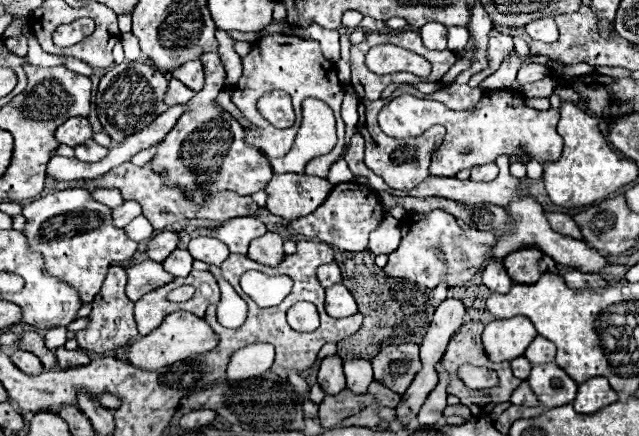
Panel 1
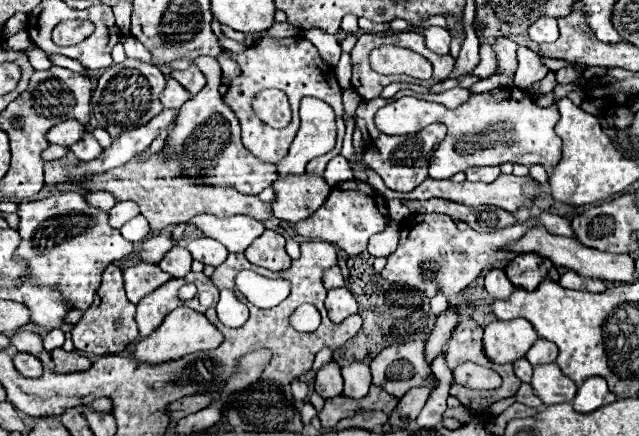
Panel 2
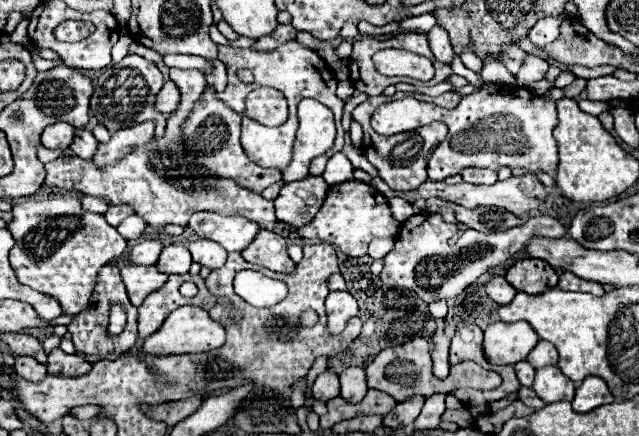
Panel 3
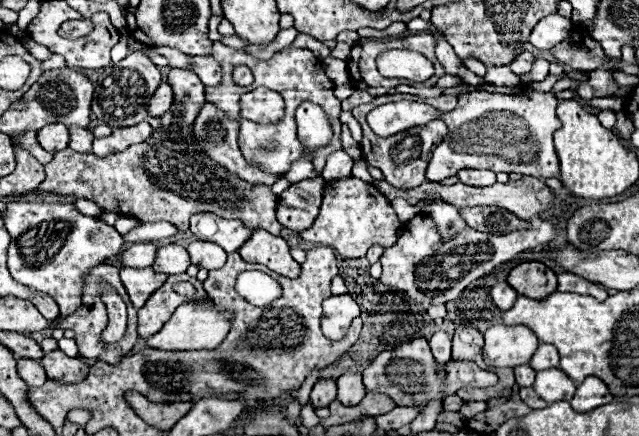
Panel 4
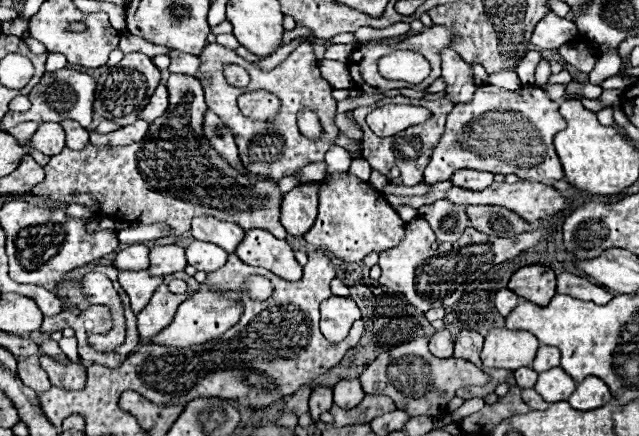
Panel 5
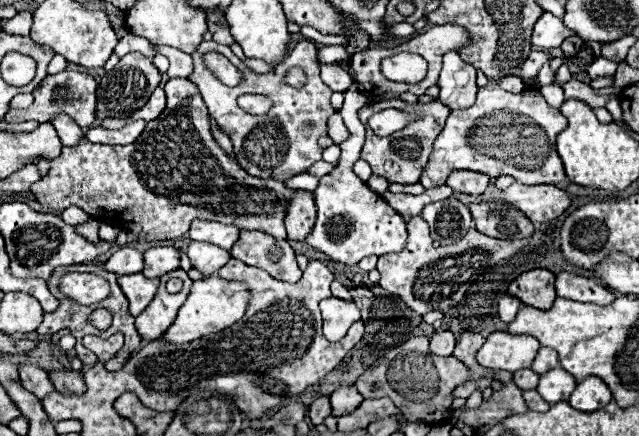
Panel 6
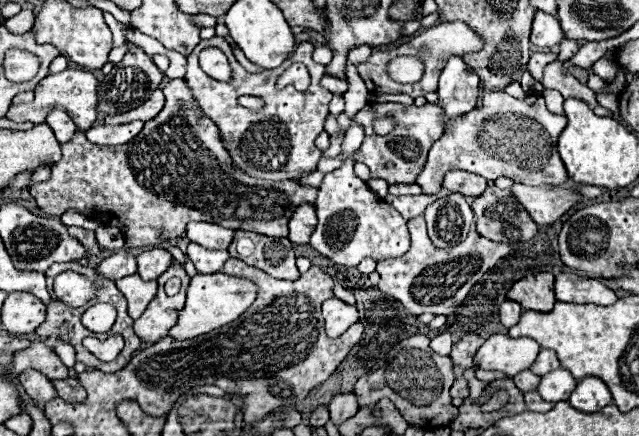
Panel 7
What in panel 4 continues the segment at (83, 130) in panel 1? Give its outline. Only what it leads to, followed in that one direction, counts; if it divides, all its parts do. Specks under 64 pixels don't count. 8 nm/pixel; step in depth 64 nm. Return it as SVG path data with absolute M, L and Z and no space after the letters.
M48 124L38 132L38 142L44 150L56 154L68 146L68 128L64 124Z

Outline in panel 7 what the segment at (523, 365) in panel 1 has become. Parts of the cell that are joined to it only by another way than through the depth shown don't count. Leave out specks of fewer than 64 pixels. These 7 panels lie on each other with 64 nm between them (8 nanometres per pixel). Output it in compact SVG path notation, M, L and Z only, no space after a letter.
M524 370L524 372L518 372L516 376L512 376L512 380L516 382L516 386L518 386L522 392L530 392L530 390L536 390L536 388L538 388L540 376L532 374L530 370Z

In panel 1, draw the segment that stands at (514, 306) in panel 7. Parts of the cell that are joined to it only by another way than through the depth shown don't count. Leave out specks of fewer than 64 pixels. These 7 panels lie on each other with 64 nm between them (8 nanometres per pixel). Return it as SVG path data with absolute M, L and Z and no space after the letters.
M492 260L484 272L482 272L482 280L484 280L484 286L490 290L490 292L508 292L508 288L512 288L512 280L510 276L506 274L506 268L502 264L498 264L496 260Z

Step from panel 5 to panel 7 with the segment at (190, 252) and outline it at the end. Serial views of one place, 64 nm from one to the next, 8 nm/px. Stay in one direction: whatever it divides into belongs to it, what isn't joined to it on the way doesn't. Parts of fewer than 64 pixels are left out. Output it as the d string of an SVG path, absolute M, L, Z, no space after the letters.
M194 242L188 244L188 252L186 254L192 258L192 262L194 262L194 266L196 266L196 270L200 274L220 272L220 268L230 258L226 250L208 250L208 248L204 248L200 244L194 244Z

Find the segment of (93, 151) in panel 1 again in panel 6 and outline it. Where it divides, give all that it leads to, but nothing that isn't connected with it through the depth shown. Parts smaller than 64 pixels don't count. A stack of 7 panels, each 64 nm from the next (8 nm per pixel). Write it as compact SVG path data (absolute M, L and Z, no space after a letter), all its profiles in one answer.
M54 116L50 120L50 124L56 128L56 132L58 132L64 146L74 146L84 136L82 128L70 116Z

